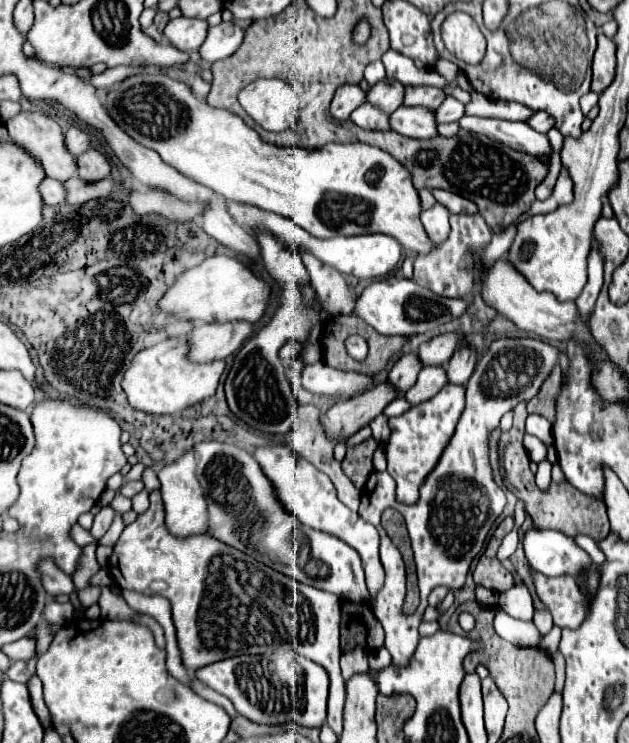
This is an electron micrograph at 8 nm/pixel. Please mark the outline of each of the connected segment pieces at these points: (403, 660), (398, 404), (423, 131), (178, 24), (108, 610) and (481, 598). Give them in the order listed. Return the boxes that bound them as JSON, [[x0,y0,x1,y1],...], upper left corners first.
[[360,339,558,667],[382,397,410,417],[390,107,438,139],[164,17,208,53],[98,587,136,619],[476,585,498,607]]

